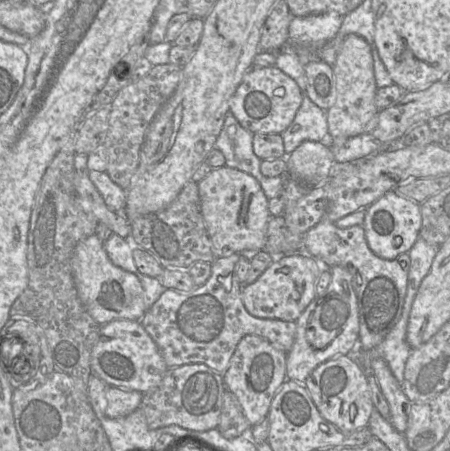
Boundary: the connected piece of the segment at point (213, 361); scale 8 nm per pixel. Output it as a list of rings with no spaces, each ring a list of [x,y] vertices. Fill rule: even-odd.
[[[238,253],[216,258],[211,264],[211,275],[203,285],[190,292],[166,289],[140,319],[142,326],[157,345],[168,368],[202,363],[212,370],[224,374],[239,341],[246,335],[264,338],[286,353],[291,350],[297,328],[294,321],[257,318],[246,310],[241,297],[243,285],[238,282],[235,274],[235,267],[239,258],[240,254]]]

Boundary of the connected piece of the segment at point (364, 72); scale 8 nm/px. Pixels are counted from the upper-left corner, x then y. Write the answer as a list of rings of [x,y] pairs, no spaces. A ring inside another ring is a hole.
[[[348,34],[339,46],[332,69],[337,97],[334,105],[326,111],[329,142],[332,145],[343,145],[347,139],[363,133],[379,112],[375,104],[378,87],[374,75],[374,61],[368,42],[357,34]]]

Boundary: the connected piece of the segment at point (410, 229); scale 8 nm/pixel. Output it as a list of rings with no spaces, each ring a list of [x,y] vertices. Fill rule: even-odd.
[[[391,190],[366,209],[362,226],[368,246],[375,255],[393,260],[400,254],[409,252],[419,238],[422,224],[420,204]]]

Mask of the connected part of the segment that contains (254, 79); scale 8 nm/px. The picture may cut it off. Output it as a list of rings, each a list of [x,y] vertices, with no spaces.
[[[251,67],[230,100],[230,112],[252,134],[281,134],[292,123],[301,103],[298,84],[279,68]]]

